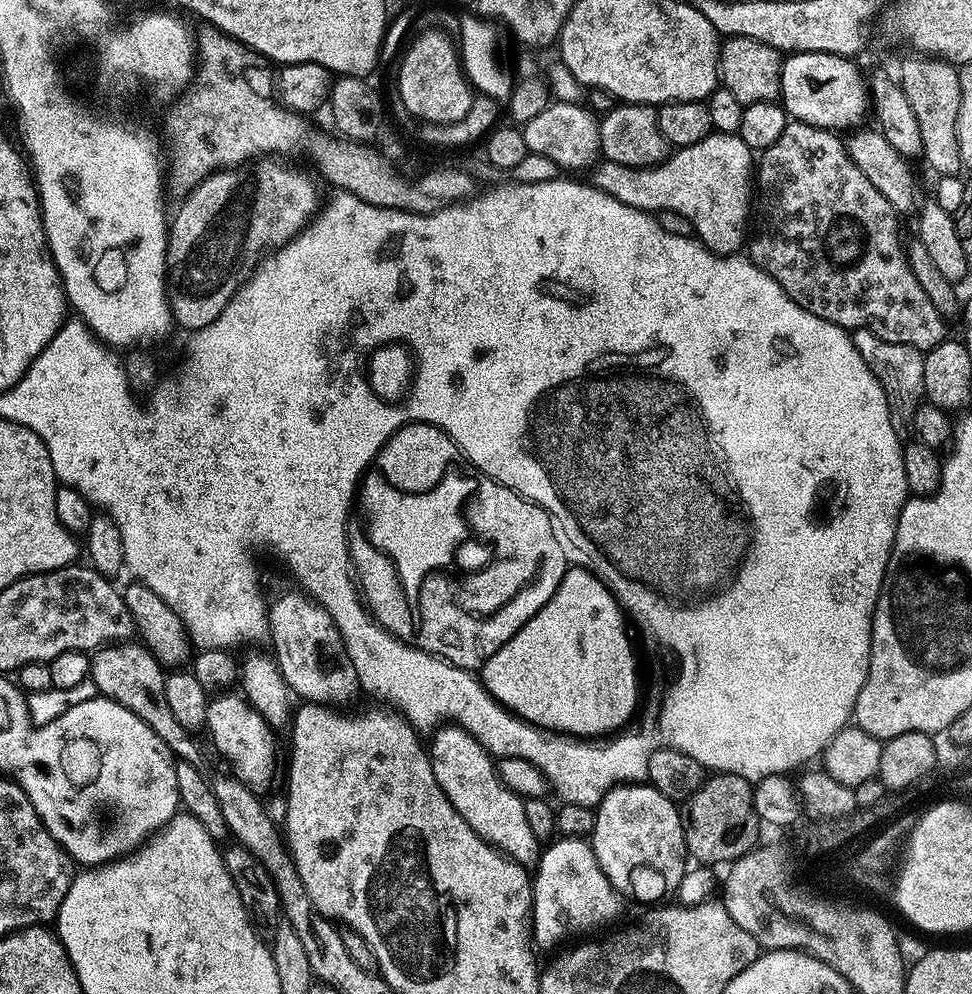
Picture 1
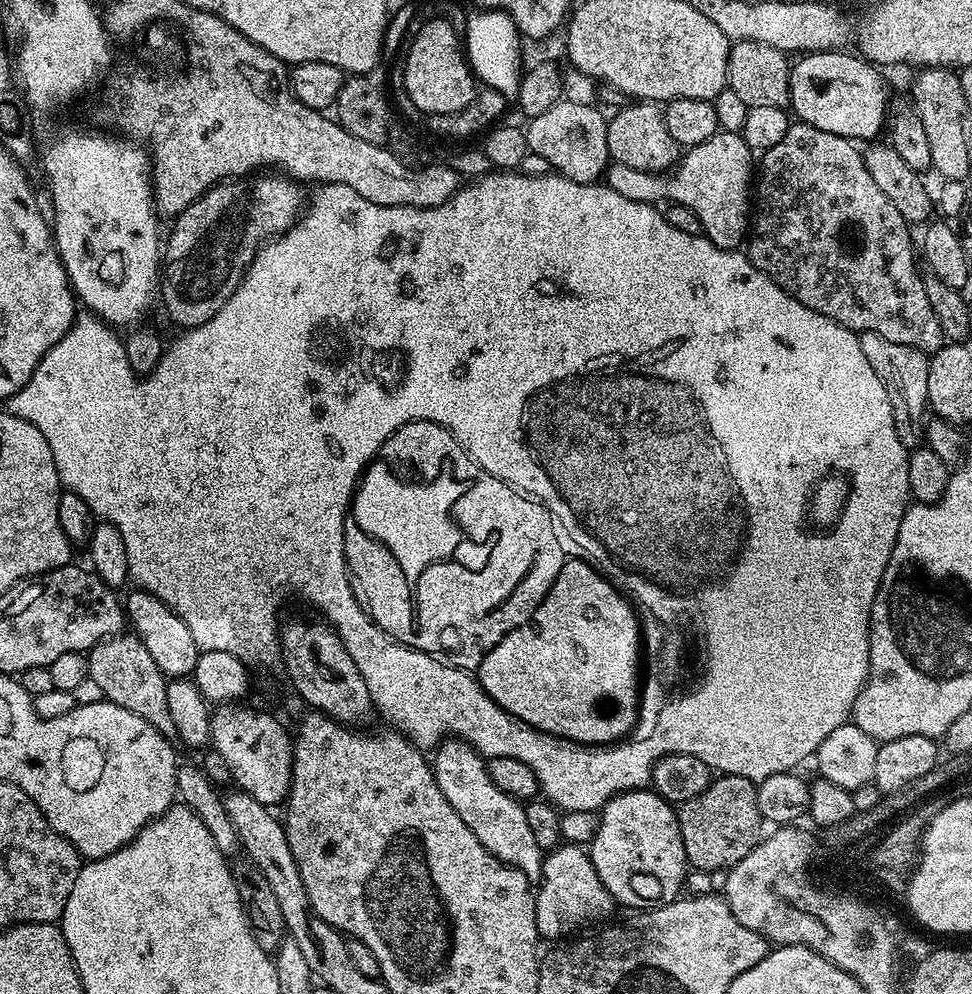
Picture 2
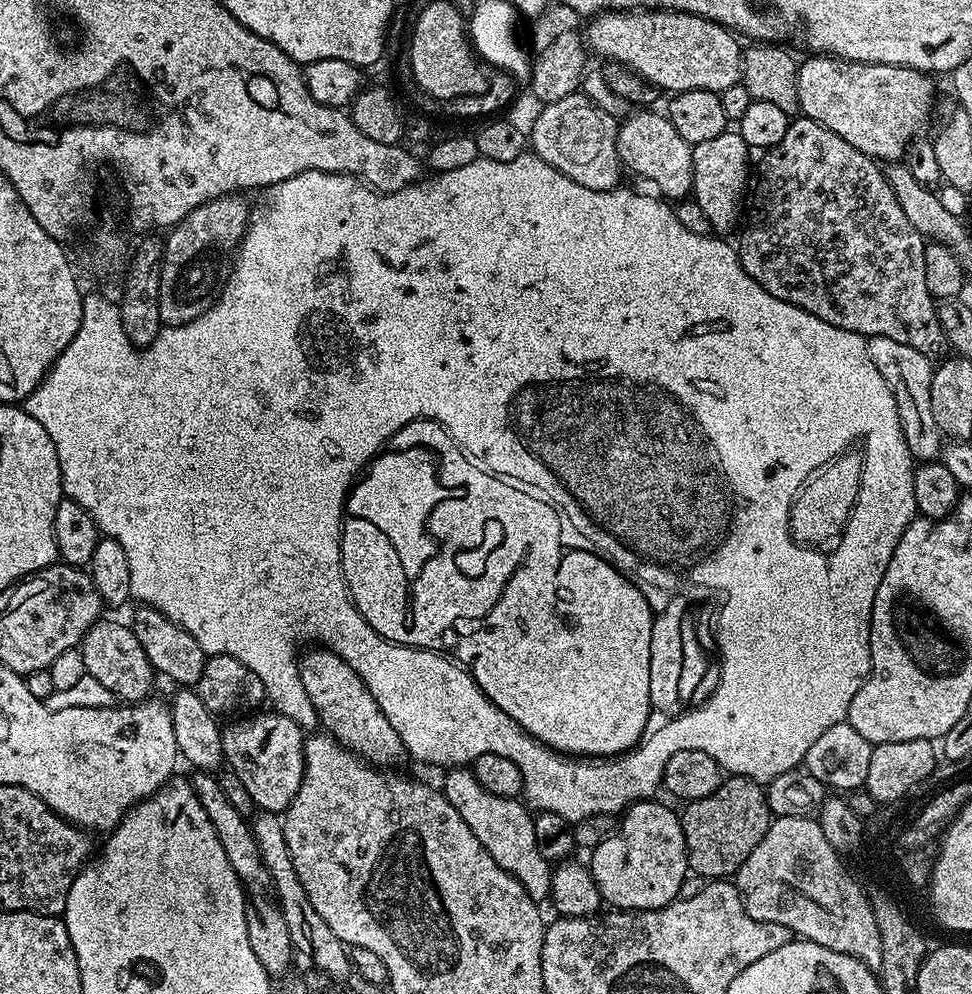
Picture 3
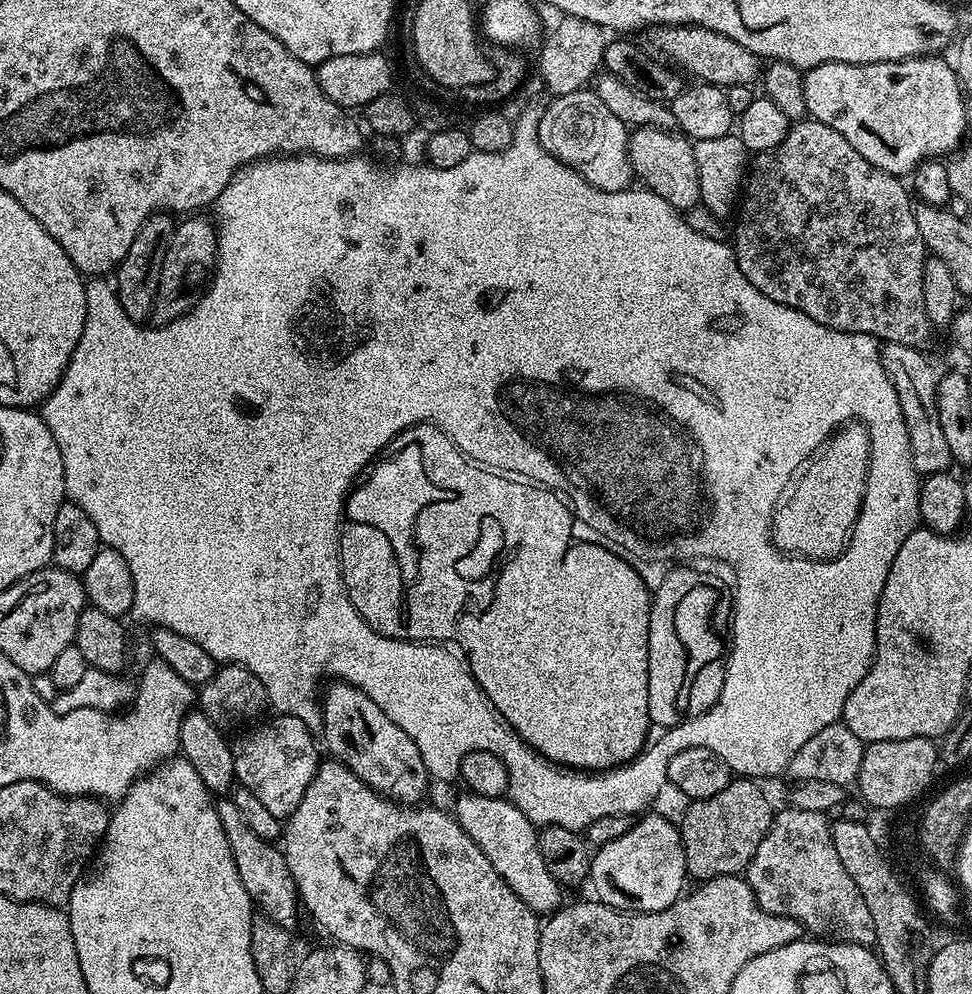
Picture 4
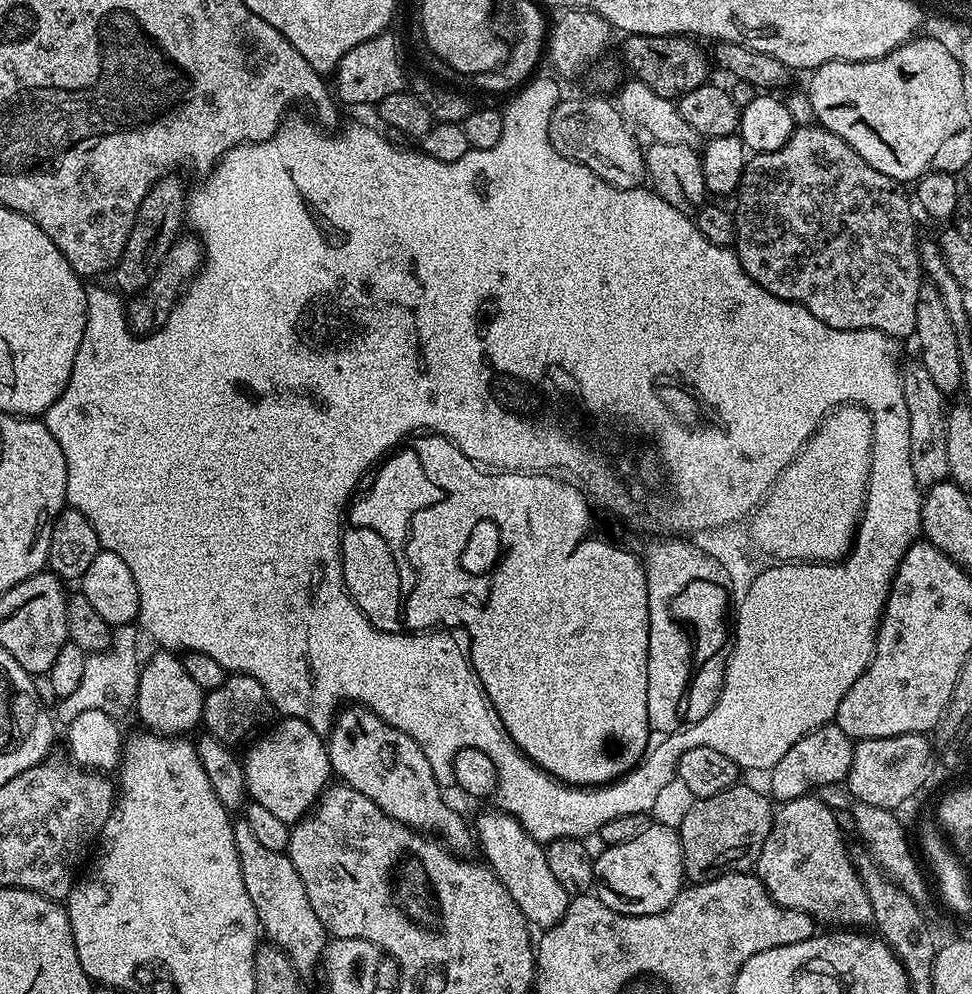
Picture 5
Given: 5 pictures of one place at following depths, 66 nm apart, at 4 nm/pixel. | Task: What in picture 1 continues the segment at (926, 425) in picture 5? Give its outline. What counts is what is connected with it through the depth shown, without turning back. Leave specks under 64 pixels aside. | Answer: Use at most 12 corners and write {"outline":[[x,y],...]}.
{"outline":[[868,328],[851,338],[902,438],[924,393],[924,352]]}

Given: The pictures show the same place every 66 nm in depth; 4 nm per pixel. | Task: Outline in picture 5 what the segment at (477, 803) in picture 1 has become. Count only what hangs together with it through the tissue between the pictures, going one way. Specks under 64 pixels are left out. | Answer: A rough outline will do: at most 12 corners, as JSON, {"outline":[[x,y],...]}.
{"outline":[[507,812],[474,840],[529,925],[554,926],[570,897],[545,845]]}

